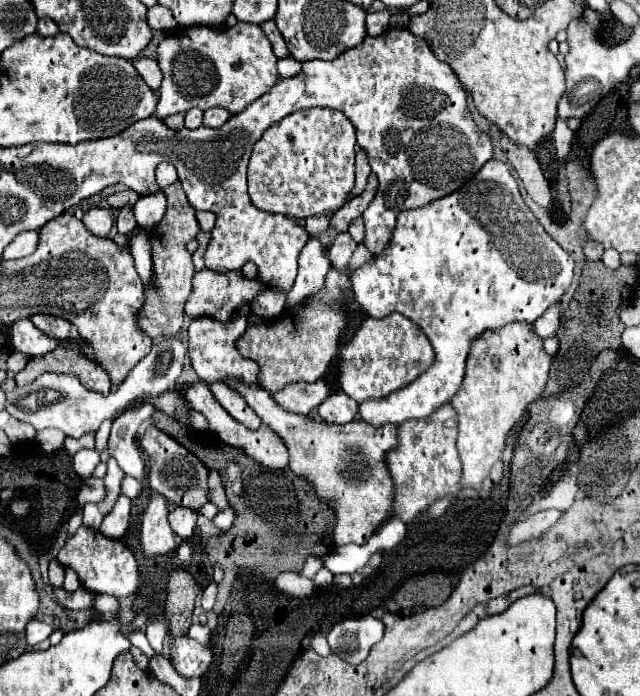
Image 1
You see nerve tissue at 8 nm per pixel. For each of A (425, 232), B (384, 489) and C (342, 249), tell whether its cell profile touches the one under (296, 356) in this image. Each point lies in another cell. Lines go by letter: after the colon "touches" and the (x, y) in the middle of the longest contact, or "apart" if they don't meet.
A: touches (350, 280)
B: touches (265, 389)
C: touches (340, 271)

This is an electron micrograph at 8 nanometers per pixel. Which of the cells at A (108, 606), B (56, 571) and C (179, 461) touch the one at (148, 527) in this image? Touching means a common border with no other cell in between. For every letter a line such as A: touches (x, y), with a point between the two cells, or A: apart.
A: apart
B: apart
C: touches (160, 494)

